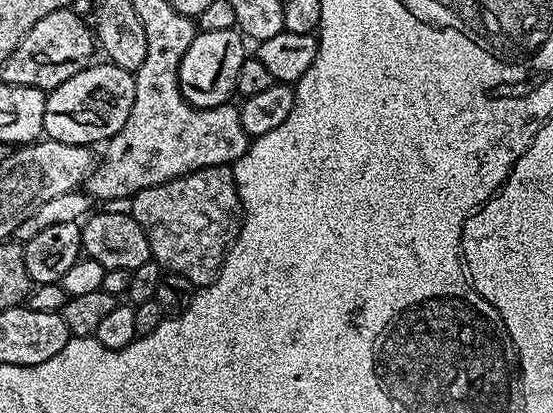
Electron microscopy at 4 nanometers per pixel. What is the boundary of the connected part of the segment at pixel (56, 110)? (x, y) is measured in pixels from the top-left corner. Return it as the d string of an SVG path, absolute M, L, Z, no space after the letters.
M96 61L82 68L70 77L70 81L62 81L62 85L47 92L44 135L59 143L79 147L107 144L118 129L126 125L126 117L130 117L130 109L134 109L135 84L133 72L107 61Z

